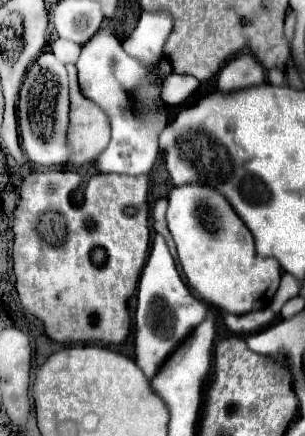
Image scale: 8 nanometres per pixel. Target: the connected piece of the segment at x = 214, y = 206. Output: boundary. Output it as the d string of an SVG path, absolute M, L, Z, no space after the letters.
M203 183L173 187L169 193L167 223L169 223L169 231L173 235L173 241L177 245L179 261L187 275L189 285L195 291L199 291L201 297L209 305L221 307L233 315L243 315L243 313L249 313L255 309L263 309L271 303L271 299L279 287L281 267L273 257L259 257L259 253L255 251L255 241L253 241L251 231L241 221L241 217L235 213L235 209L225 199L223 193L219 193L215 187L203 185Z

